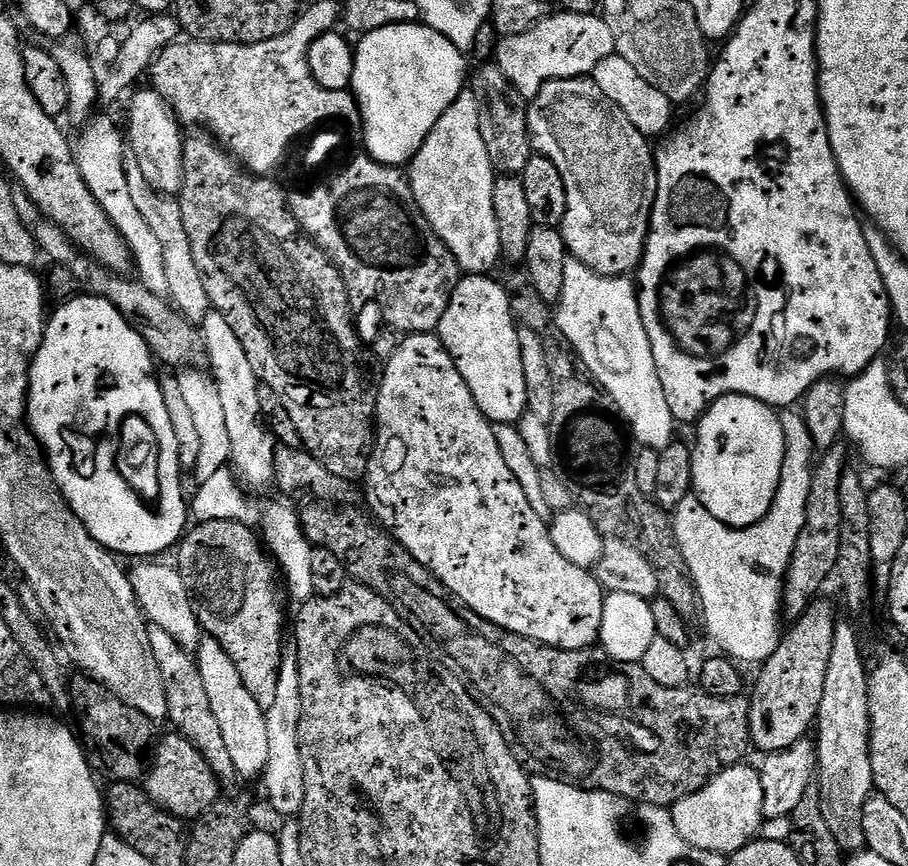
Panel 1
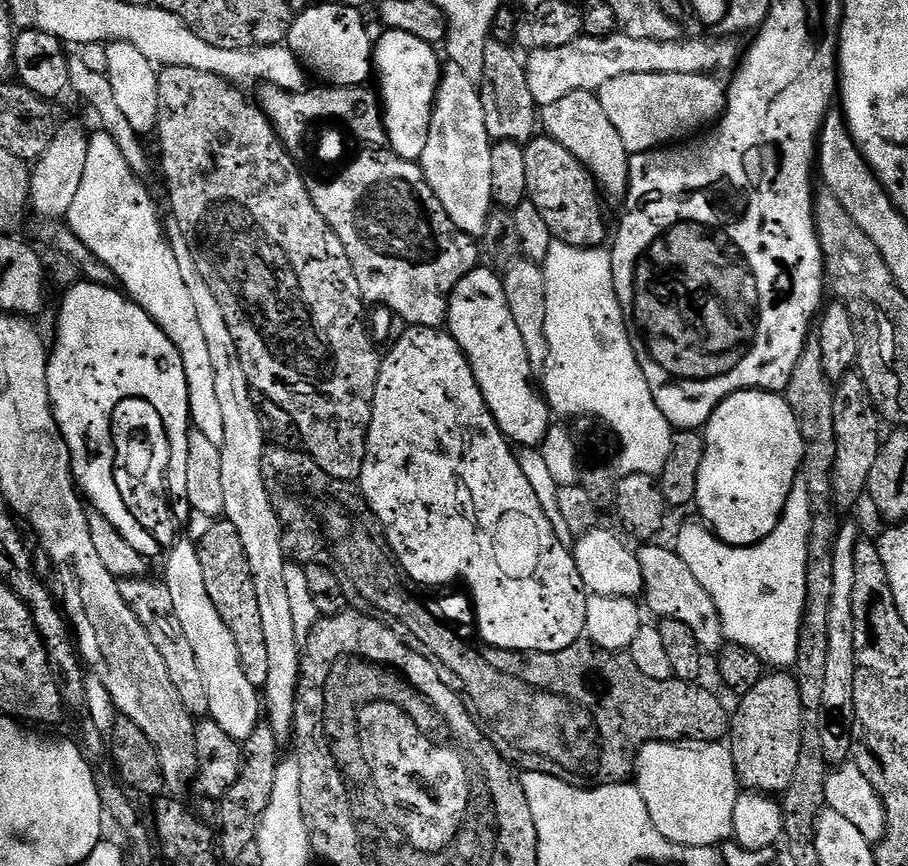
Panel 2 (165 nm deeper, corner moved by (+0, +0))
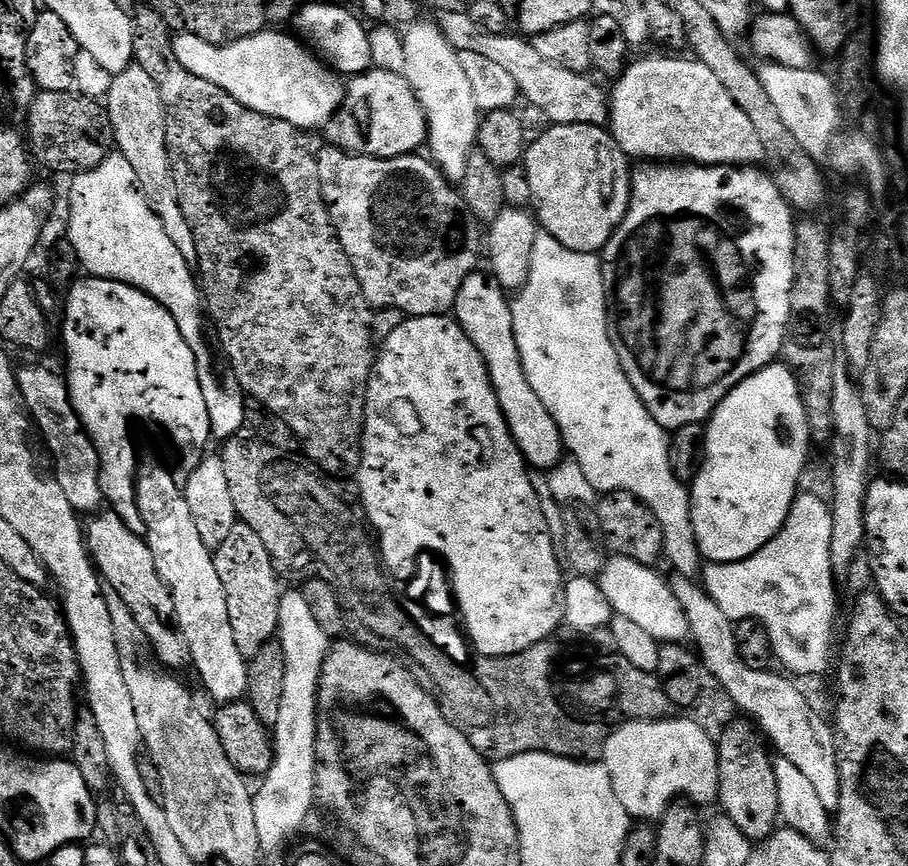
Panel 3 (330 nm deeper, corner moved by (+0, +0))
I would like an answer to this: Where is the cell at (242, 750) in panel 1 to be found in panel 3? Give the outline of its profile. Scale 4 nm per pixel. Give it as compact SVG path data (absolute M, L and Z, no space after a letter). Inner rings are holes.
M144 474L136 488L136 501L142 514L150 554L154 554L154 566L158 566L162 582L172 590L176 622L180 625L180 633L186 638L186 642L190 642L191 667L196 668L205 690L216 699L217 705L233 704L236 700L245 699L248 660L238 650L238 646L234 646L234 629L230 627L230 614L226 614L226 590L222 590L218 570L212 561L214 552L206 546L206 542L202 542L194 526L194 518L190 518L190 505L187 504L183 491L167 475L155 480Z

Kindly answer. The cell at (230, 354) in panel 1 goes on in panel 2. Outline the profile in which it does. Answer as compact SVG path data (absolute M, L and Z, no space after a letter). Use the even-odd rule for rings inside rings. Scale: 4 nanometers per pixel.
M169 219L166 224L168 245L174 250L174 258L178 258L178 270L190 290L190 299L198 309L198 322L202 325L202 335L206 337L206 347L210 353L210 363L214 369L214 387L218 402L222 406L222 438L220 453L222 454L222 495L224 497L224 516L238 530L238 538L242 538L242 550L246 550L246 562L250 562L250 574L254 582L254 595L258 597L258 611L262 617L262 635L266 637L266 655L270 661L270 671L266 677L266 686L262 690L262 712L266 723L281 742L291 741L294 733L294 710L296 695L300 685L300 658L302 642L296 637L294 618L290 611L290 594L286 591L286 559L284 543L281 538L280 519L270 502L270 494L266 490L266 482L262 474L262 458L266 447L266 437L260 421L260 409L254 390L248 385L246 370L242 370L242 358L238 358L238 342L230 335L230 326L226 326L226 317L222 315L222 306L218 306L218 298L214 298L214 290L206 286L206 278L198 270L194 262L194 254L190 254L190 246L186 242L186 234L182 234L182 226Z

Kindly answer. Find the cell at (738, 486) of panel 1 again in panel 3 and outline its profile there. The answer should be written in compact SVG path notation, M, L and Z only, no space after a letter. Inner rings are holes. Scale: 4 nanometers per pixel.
M783 362L769 364L762 371L755 372L753 376L746 377L737 388L728 392L724 401L712 411L711 417L707 421L704 433L704 461L698 470L695 480L690 485L694 538L698 542L701 557L705 561L713 564L729 564L730 562L738 562L739 560L750 558L755 552L762 550L762 546L766 546L766 542L770 542L770 538L774 538L778 534L778 530L782 530L782 526L790 514L790 506L795 502L798 489L801 487L801 485L799 486L800 475L803 474L804 467L808 464L808 447L813 447L813 444L810 426L806 418L806 410L802 406L802 398L798 390L798 382L794 373L788 369L787 364Z

